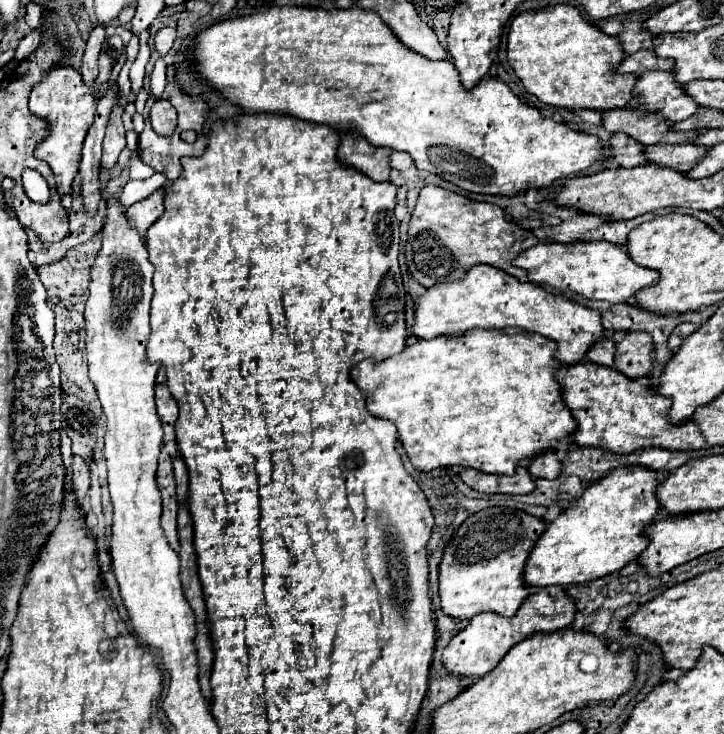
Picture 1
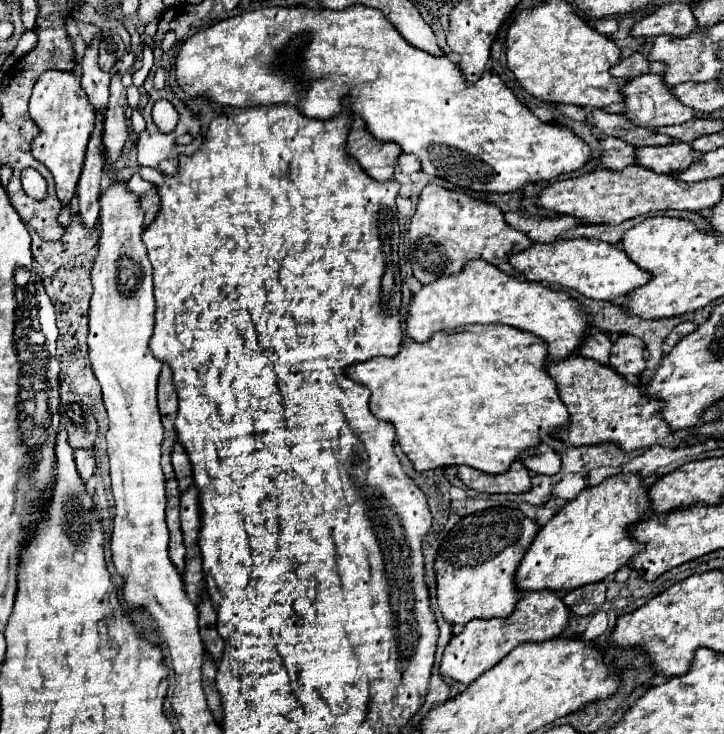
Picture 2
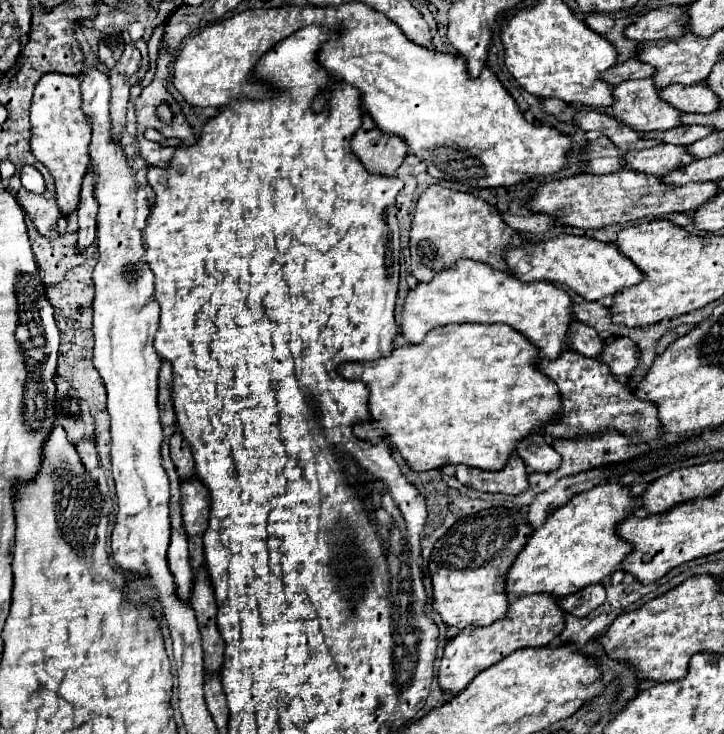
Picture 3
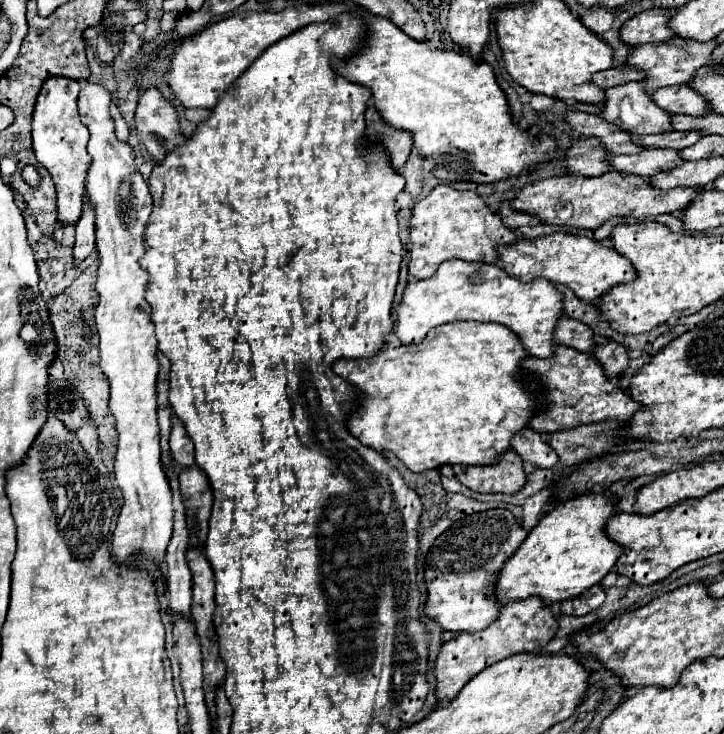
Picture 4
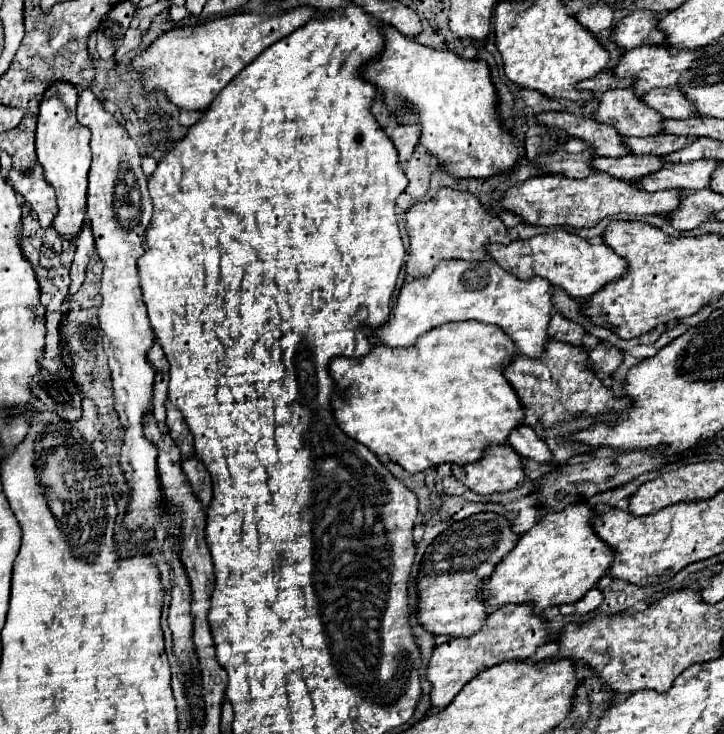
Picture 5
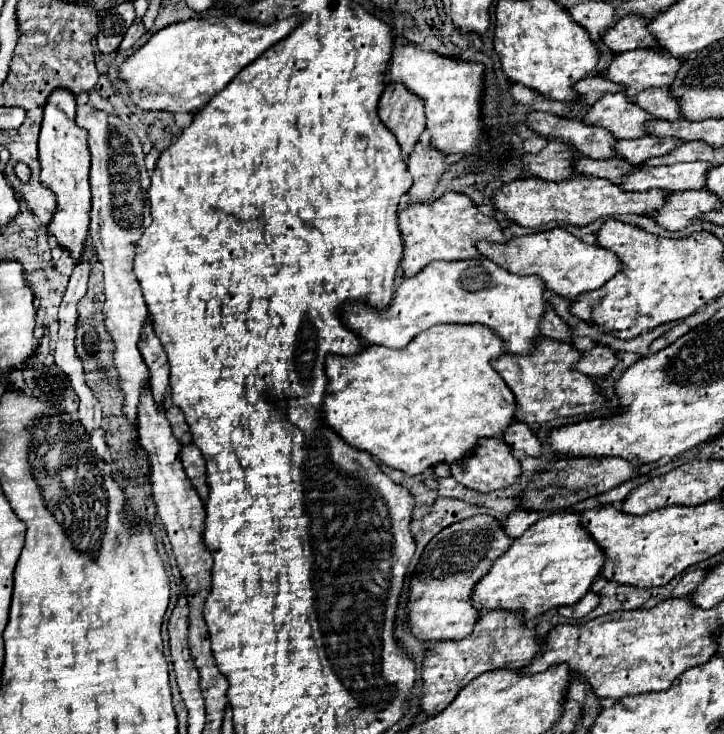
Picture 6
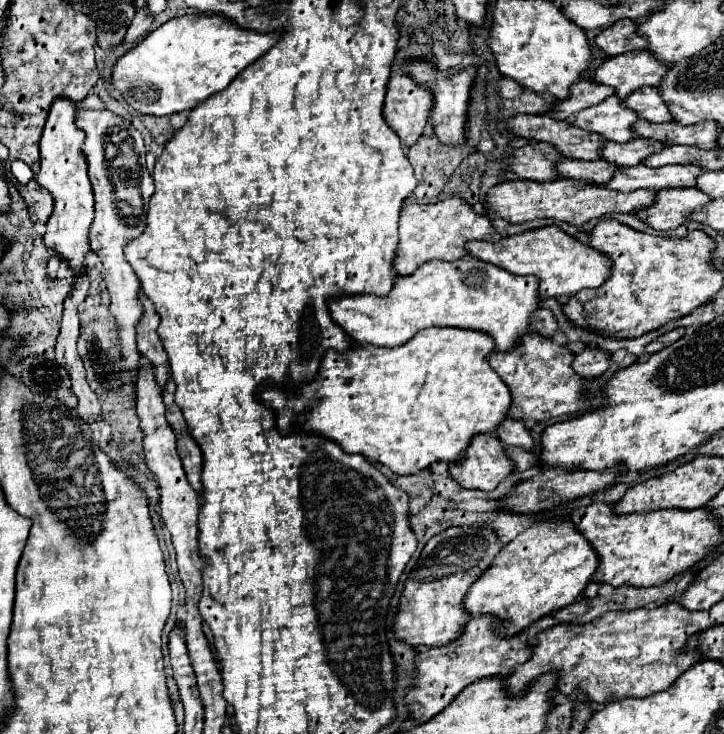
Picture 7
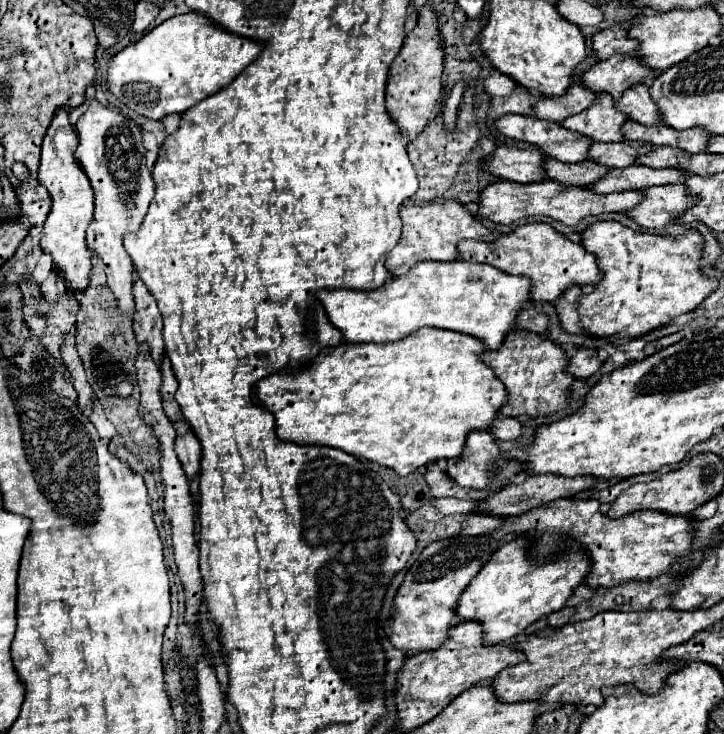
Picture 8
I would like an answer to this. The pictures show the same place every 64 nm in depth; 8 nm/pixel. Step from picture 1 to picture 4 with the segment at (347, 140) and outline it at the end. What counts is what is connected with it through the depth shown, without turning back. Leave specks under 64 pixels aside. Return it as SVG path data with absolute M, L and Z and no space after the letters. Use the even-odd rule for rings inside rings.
M368 106L366 120L368 120L370 136L380 140L386 146L386 150L390 152L394 168L396 170L402 168L412 152L412 144L414 144L412 134L406 130L400 130L400 128L392 128L390 124L384 124L382 116L378 114L378 110L374 106Z

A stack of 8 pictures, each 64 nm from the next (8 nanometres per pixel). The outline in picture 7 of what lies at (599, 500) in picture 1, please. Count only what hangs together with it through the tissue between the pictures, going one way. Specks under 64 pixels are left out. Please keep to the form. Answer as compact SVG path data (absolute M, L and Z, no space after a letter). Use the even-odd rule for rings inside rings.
M568 520L536 522L528 530L518 534L512 542L502 546L502 550L492 560L490 568L484 570L484 576L480 576L466 592L464 608L470 616L490 614L492 618L498 620L496 632L500 636L514 636L522 632L528 624L536 622L538 618L576 602L576 598L582 594L582 590L590 582L596 566L598 566L598 556L594 548L584 540L584 536L574 528L572 522Z

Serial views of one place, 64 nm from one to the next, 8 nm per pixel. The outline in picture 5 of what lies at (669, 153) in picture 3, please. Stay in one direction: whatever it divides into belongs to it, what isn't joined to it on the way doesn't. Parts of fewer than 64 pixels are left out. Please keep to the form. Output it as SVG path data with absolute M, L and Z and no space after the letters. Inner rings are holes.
M622 156L622 158L598 158L590 160L590 166L596 172L608 172L608 176L614 176L618 180L636 180L642 176L648 176L650 172L656 172L660 166L664 166L662 158L654 156Z

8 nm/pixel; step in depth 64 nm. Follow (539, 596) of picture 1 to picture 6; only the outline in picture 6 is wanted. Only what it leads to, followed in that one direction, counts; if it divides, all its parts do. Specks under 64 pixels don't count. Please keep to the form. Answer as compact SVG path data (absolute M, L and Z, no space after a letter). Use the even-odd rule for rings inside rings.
M504 610L480 612L476 630L470 636L456 642L450 640L450 642L428 644L426 656L422 662L424 688L420 696L420 710L426 716L436 716L476 676L510 666L510 664L516 664L516 668L522 668L522 662L532 660L538 654L538 650L540 650L540 644L536 642L536 632L534 628L528 628L524 624L520 612L504 612Z

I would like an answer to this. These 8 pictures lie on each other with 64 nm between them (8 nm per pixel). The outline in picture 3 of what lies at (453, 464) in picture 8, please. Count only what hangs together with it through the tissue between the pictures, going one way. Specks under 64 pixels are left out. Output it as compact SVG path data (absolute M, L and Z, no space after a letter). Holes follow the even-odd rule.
M512 454L506 466L498 472L488 472L480 468L456 466L456 478L478 492L500 492L500 494L520 494L528 488L528 474L520 456Z

